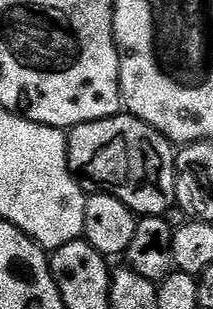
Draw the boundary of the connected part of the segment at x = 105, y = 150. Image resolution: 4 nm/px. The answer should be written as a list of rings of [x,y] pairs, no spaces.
[[[120,115],[76,125],[67,133],[67,162],[84,193],[108,193],[139,217],[162,217],[175,205],[175,154],[172,142],[141,119]]]

